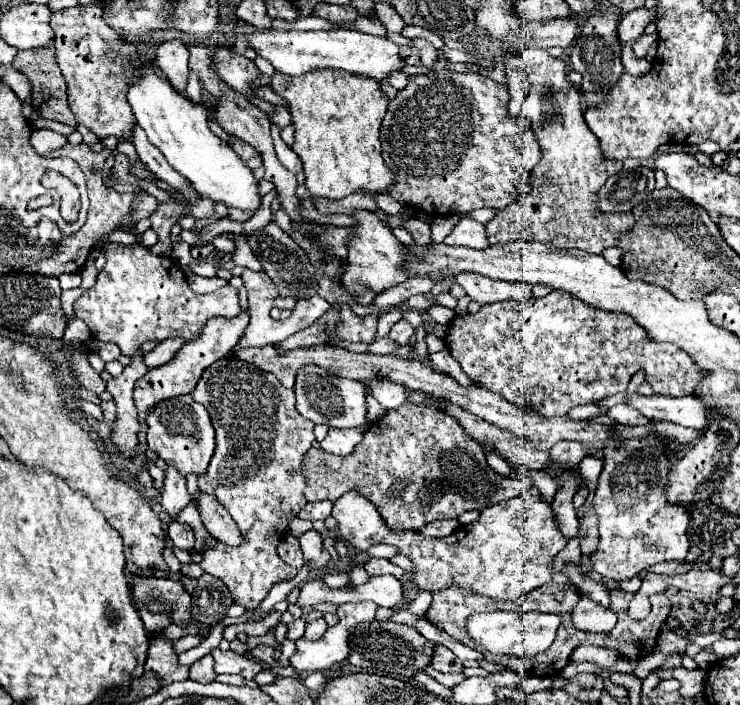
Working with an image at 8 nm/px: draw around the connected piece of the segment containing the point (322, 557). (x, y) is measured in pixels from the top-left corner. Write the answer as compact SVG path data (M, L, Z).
M308 531L300 537L302 553L304 553L304 563L308 565L310 571L322 571L330 563L330 555L326 553L322 545L322 535L318 531Z

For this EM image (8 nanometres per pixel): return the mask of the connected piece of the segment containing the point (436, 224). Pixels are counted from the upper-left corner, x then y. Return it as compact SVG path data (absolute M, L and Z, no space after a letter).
M454 215L454 217L436 217L432 221L432 243L440 243L454 229L454 225L460 219L462 219L460 215Z

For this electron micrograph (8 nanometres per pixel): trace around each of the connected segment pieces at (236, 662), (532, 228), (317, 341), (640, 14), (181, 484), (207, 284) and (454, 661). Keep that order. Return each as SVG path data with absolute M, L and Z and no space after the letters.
M214 649L212 657L216 661L214 671L218 675L228 673L228 675L242 675L244 679L254 679L262 671L262 667L258 663L254 663L248 657L238 655L232 650L220 651L220 649Z
M528 49L526 53L518 55L506 55L506 67L512 69L524 69L530 77L530 93L526 97L522 115L530 117L534 133L538 137L538 143L542 147L542 159L534 167L530 175L532 191L526 195L518 195L514 203L510 203L506 209L498 211L494 219L486 223L486 235L490 245L496 243L510 243L516 239L522 241L538 241L546 243L550 247L558 249L582 249L586 253L602 253L606 247L614 247L618 237L634 225L634 215L628 213L600 213L596 209L598 189L606 183L606 179L622 169L620 161L606 161L600 153L598 137L586 127L584 113L582 113L582 95L580 91L568 81L566 75L566 63L562 59L554 59L546 53L546 49Z
M332 305L328 313L324 313L312 327L302 329L298 333L294 333L292 337L284 339L282 343L276 345L278 353L288 353L292 349L304 349L304 347L314 347L314 345L322 345L328 341L330 331L336 327L338 323L338 305Z
M636 9L636 11L630 11L622 17L622 23L618 27L618 37L622 43L632 43L636 41L648 23L654 23L658 19L658 11L656 9Z
M168 465L168 469L166 469L166 481L164 481L164 493L160 497L162 509L174 521L178 517L178 513L190 503L190 499L192 497L186 491L186 479L172 465Z
M188 273L186 281L192 285L192 289L194 289L196 293L212 293L212 291L216 291L216 289L228 285L226 279L220 279L220 277L206 279L206 277L198 277L198 275L194 275L194 273Z
M436 645L434 657L432 657L432 667L442 673L462 673L462 669L464 669L462 661L444 645Z

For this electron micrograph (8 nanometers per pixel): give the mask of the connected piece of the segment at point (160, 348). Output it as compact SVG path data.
M168 339L168 341L162 341L158 343L150 353L144 355L144 363L154 369L154 367L160 367L162 363L168 363L168 359L172 359L182 347L182 339Z

